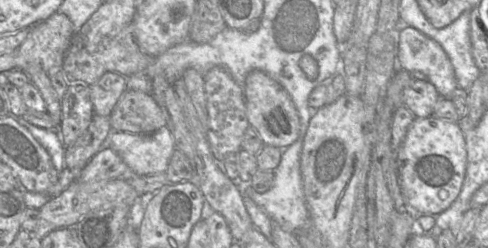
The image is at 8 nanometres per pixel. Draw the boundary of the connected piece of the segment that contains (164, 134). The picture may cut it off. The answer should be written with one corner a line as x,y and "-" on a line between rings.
167,126
151,134
112,131
109,147
117,152
129,169
128,175
164,173
174,151
174,139

